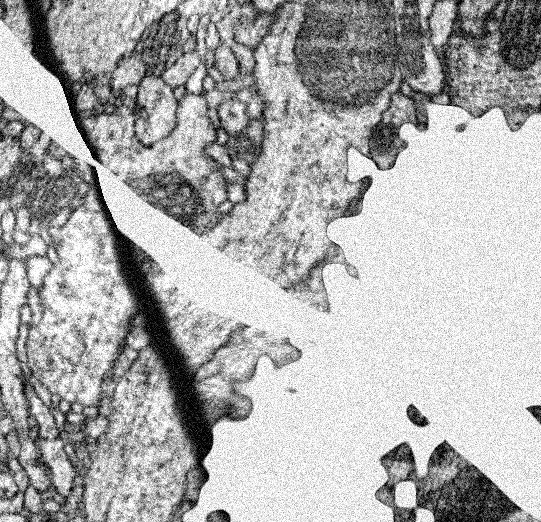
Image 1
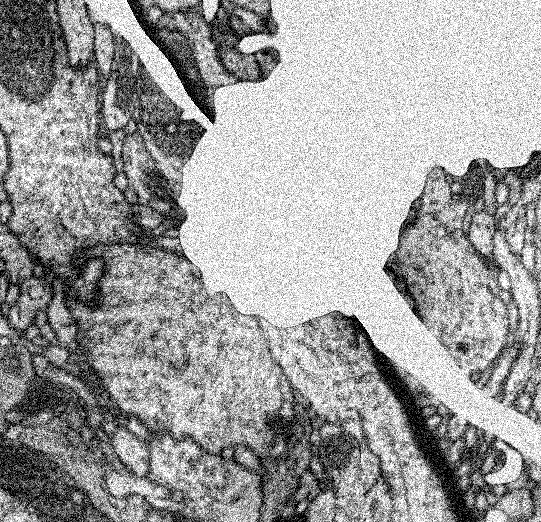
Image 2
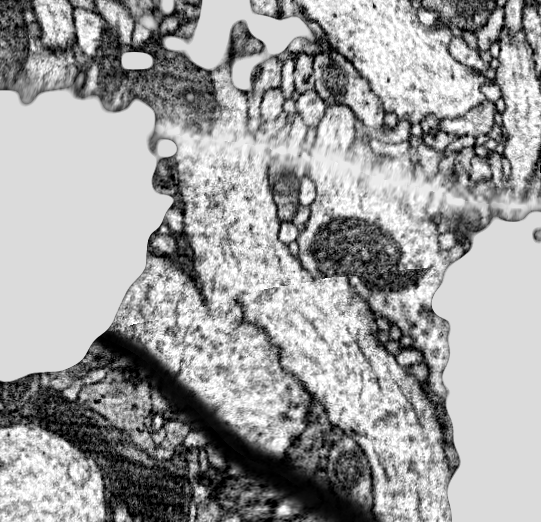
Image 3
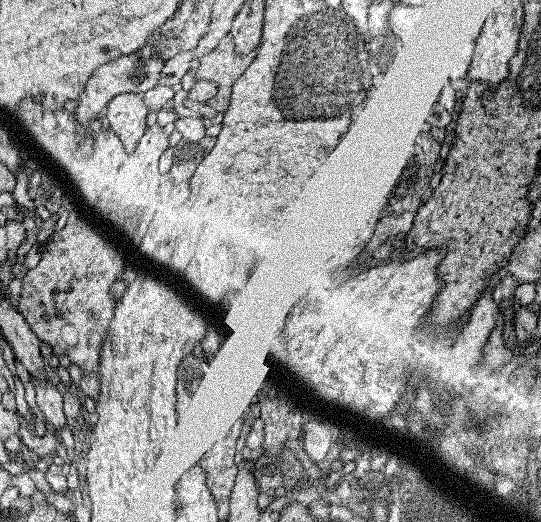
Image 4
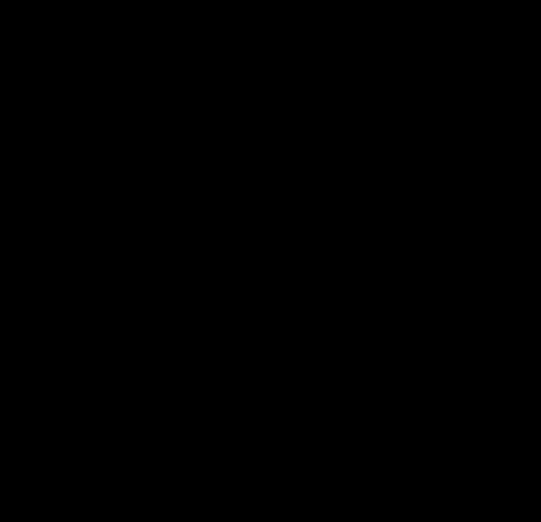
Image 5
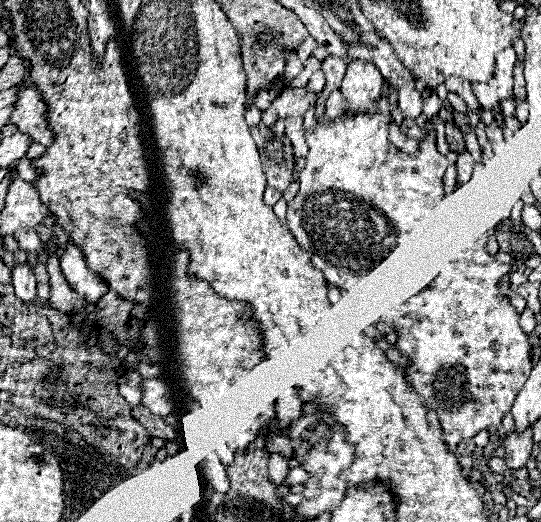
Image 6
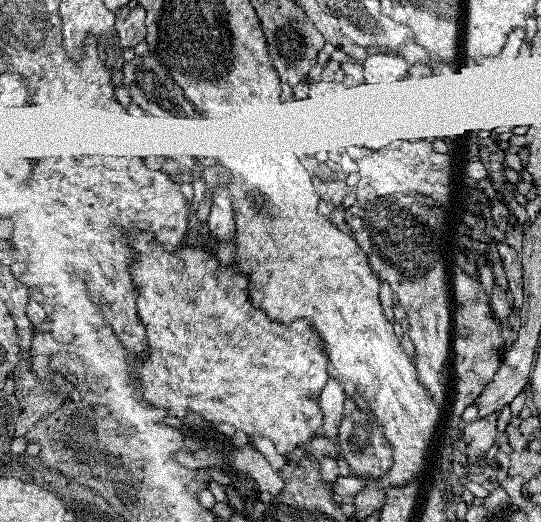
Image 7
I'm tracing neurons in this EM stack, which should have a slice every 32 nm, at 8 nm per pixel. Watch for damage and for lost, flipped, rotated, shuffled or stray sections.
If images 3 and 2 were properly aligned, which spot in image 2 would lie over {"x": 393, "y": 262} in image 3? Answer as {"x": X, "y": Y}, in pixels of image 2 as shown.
{"x": 417, "y": 213}

